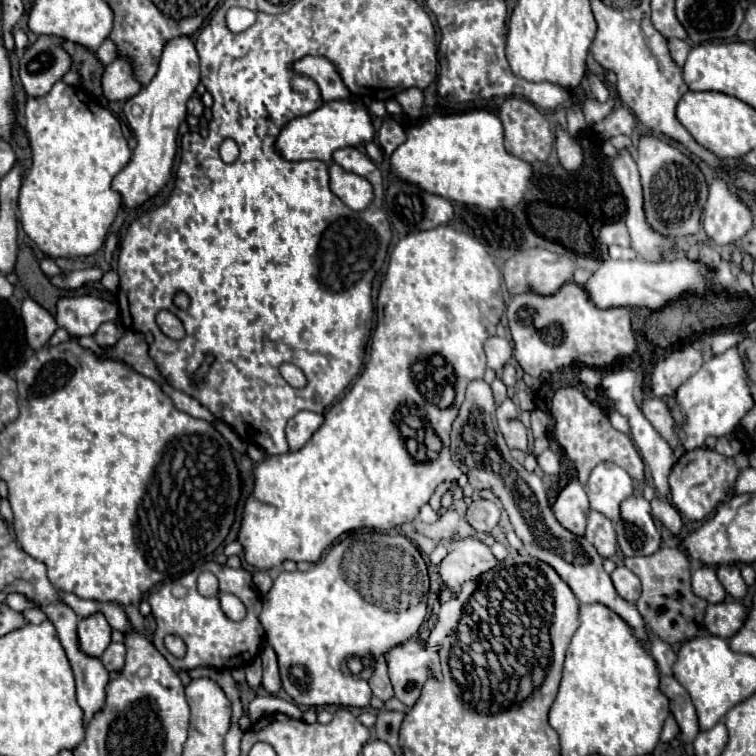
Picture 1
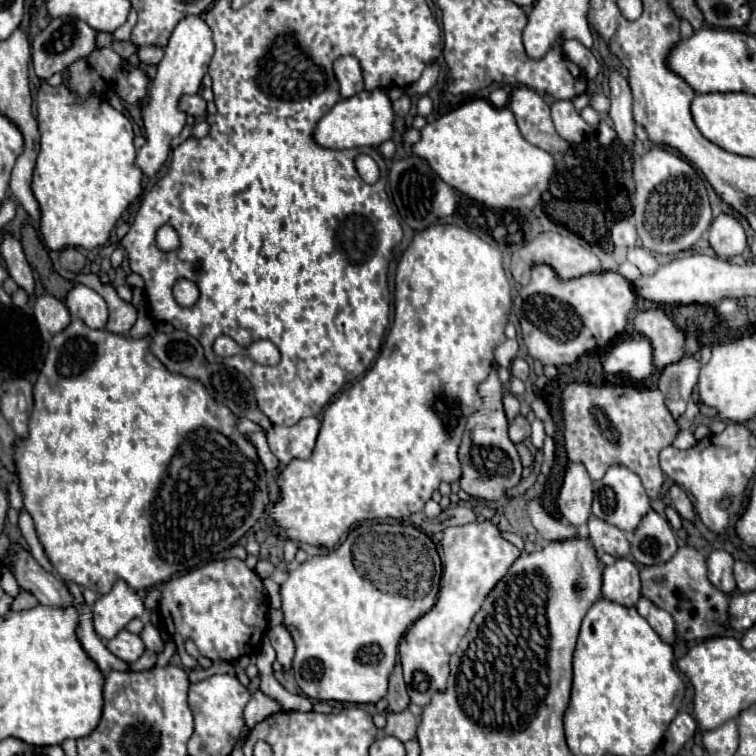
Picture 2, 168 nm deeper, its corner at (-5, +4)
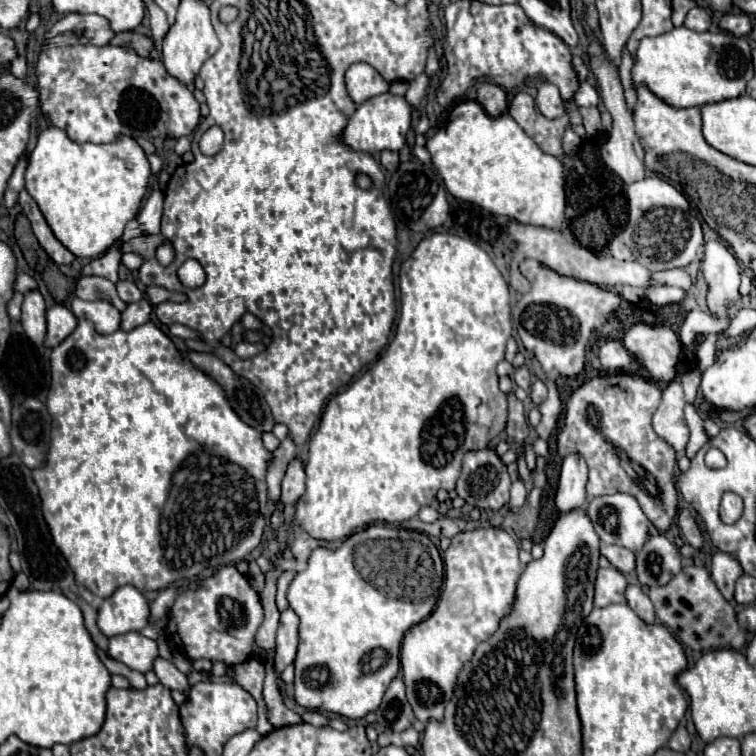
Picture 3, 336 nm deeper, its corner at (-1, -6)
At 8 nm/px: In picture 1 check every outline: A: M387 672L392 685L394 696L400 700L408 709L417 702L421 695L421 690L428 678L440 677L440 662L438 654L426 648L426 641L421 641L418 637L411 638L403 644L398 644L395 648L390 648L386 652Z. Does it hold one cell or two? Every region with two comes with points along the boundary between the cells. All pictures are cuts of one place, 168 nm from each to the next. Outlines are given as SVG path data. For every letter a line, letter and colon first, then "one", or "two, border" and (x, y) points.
A: one

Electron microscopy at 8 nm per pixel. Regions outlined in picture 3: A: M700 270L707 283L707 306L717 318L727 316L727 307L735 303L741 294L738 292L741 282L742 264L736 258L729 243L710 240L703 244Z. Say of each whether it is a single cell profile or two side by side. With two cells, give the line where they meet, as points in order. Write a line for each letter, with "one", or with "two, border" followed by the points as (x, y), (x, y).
A: one

